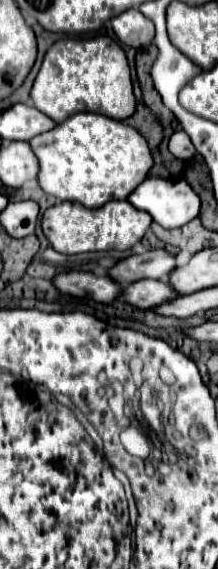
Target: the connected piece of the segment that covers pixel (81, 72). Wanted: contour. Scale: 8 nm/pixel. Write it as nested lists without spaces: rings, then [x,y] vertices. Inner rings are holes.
[[[110,37],[94,39],[60,39],[42,61],[42,67],[32,85],[34,105],[52,121],[62,123],[80,111],[94,111],[112,119],[128,119],[136,111],[130,67],[124,49]]]

